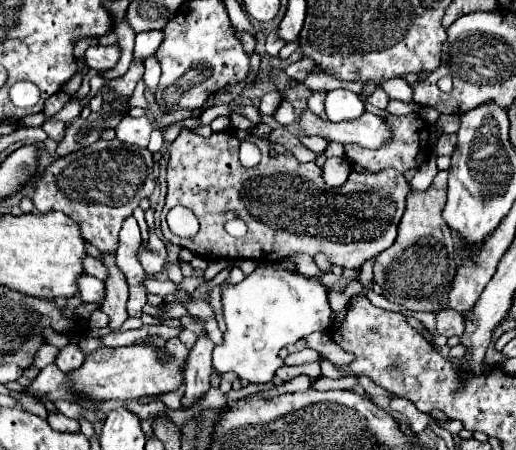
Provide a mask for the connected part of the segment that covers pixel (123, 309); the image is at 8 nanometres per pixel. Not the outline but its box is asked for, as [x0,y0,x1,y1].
[101,254,127,334]

